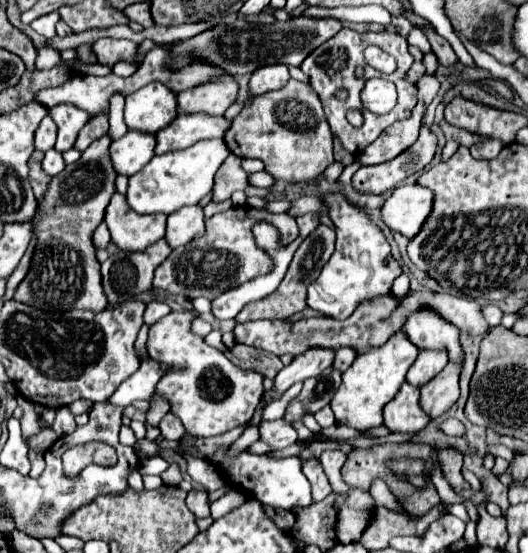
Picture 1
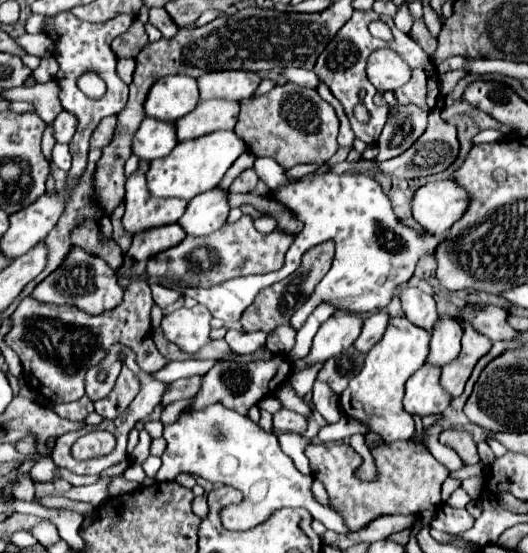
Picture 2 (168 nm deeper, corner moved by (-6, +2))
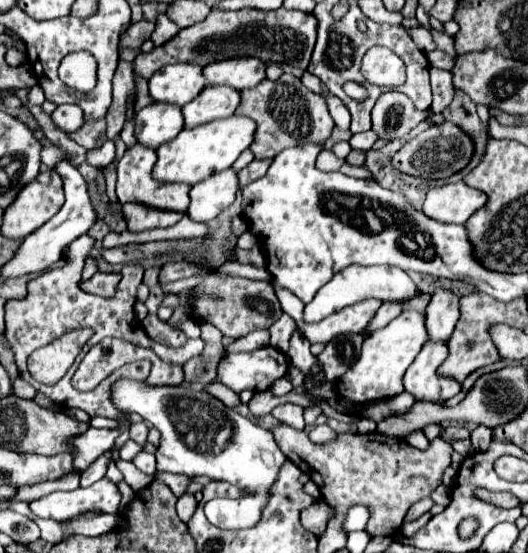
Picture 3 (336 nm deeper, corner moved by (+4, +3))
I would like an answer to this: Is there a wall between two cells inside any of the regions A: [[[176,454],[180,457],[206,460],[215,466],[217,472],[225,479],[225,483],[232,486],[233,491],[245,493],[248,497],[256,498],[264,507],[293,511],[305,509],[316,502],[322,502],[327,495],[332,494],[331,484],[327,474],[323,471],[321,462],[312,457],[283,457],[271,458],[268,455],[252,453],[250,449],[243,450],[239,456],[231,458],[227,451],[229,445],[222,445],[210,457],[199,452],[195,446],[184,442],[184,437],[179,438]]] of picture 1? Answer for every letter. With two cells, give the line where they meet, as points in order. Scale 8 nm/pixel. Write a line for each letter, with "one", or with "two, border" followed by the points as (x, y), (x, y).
A: two, border (303, 458), (301, 471), (310, 484), (311, 497), (314, 502)

